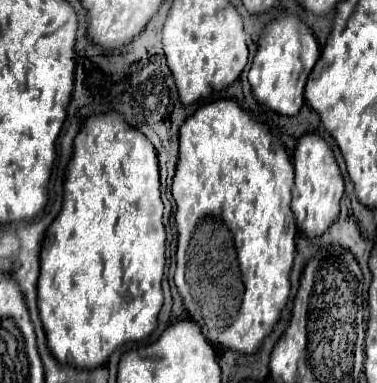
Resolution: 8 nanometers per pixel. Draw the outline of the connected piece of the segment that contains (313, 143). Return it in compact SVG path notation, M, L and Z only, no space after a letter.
M316 132L304 134L294 152L294 188L292 188L292 212L300 230L308 236L320 236L328 230L328 226L336 220L340 212L340 198L344 194L344 180L340 176L336 158L328 142Z

